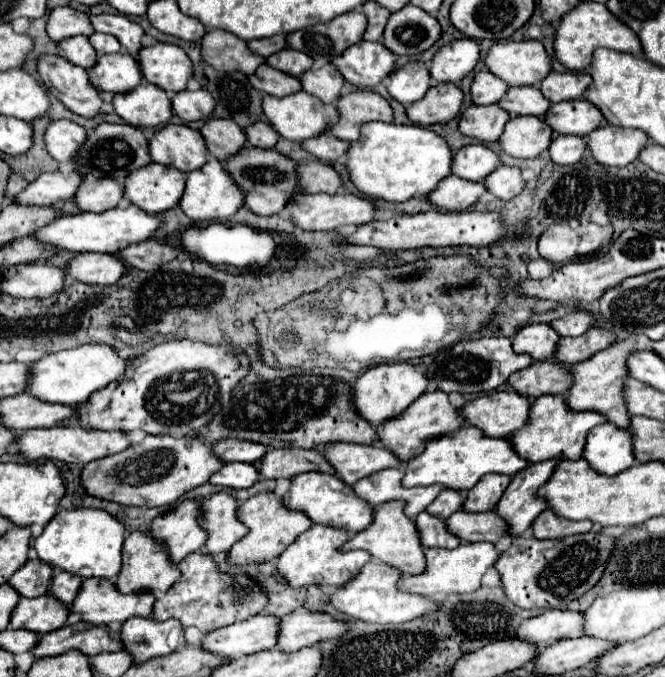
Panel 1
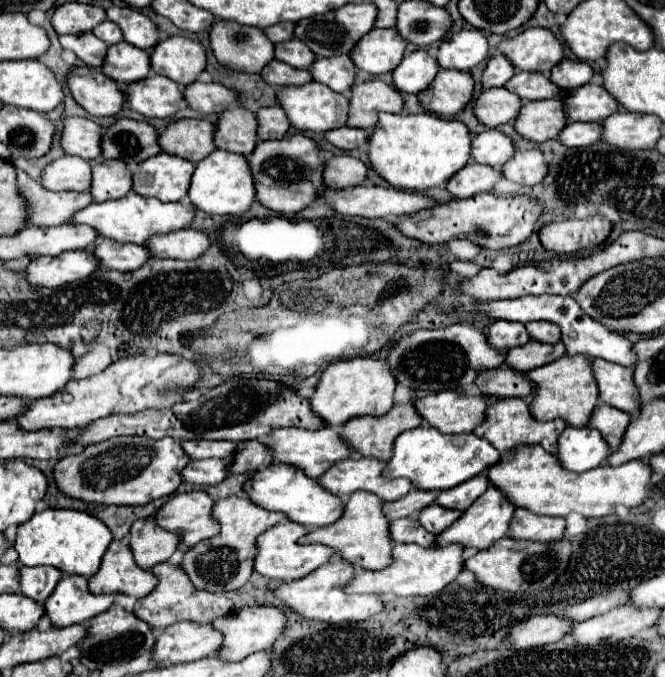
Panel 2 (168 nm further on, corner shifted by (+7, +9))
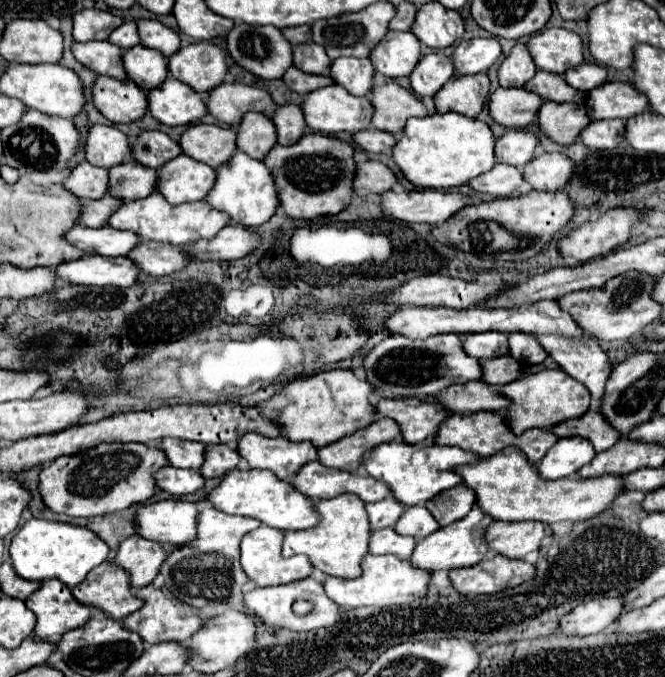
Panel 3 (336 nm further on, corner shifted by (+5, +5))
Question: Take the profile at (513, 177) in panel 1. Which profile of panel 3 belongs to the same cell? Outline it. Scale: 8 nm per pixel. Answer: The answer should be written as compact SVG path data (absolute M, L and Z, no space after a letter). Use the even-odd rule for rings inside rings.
M543 153L523 169L525 181L539 191L563 189L573 177L573 161L563 153Z

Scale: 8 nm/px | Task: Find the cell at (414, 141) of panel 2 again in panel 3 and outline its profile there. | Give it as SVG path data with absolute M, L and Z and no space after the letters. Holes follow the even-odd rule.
M435 113L421 119L411 117L403 137L399 137L393 147L393 159L415 187L451 189L493 169L495 141L497 137L487 123L459 113Z

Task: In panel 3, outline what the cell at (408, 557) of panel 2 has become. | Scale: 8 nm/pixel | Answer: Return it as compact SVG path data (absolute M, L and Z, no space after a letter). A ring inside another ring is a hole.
M365 555L361 561L363 573L357 579L333 579L325 577L323 589L327 597L337 603L339 607L365 607L365 605L377 605L377 607L389 607L389 605L405 605L411 603L417 597L423 597L427 593L427 581L431 577L429 571L415 569L409 561L401 561L393 555Z

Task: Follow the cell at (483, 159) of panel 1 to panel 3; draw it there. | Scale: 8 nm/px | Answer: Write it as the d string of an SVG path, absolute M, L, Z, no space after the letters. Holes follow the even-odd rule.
M509 131L497 139L495 155L499 161L515 167L525 167L535 157L539 139L531 131Z

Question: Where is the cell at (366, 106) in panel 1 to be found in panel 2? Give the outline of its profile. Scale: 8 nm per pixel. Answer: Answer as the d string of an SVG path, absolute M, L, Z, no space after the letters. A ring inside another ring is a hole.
M379 79L355 83L351 87L351 97L349 97L347 127L369 131L377 123L379 111L401 113L403 111L401 93Z

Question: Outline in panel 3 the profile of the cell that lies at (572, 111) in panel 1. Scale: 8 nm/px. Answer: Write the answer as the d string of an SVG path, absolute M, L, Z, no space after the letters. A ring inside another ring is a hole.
M613 81L589 91L587 113L591 119L629 119L639 115L649 105L649 99L633 87L633 83Z

